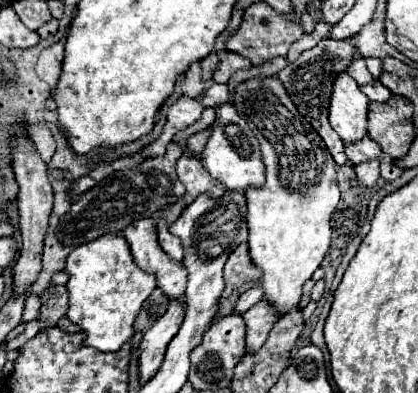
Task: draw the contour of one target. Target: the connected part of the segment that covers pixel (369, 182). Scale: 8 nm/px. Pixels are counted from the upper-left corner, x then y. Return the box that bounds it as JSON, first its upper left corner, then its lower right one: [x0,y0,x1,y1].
[355,161,379,187]

